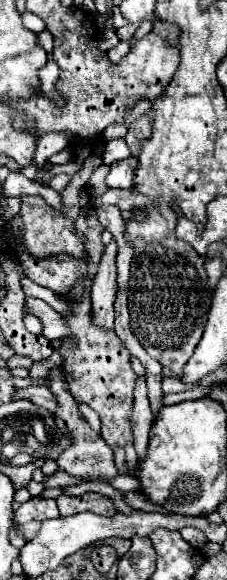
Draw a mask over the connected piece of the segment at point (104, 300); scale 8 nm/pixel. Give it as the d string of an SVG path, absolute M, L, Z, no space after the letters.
M110 242L102 254L98 274L94 276L94 284L92 284L94 322L108 330L114 328L114 300L118 292L116 254L118 254L118 244Z

